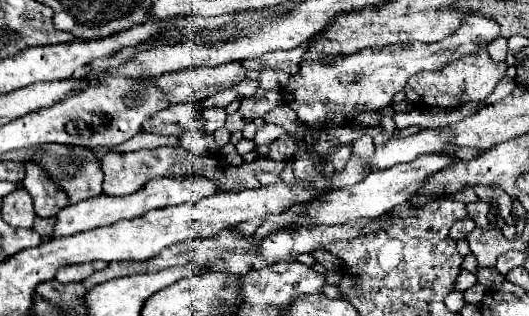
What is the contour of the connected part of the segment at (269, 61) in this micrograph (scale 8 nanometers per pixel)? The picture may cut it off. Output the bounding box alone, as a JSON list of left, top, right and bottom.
[245,43,309,75]

